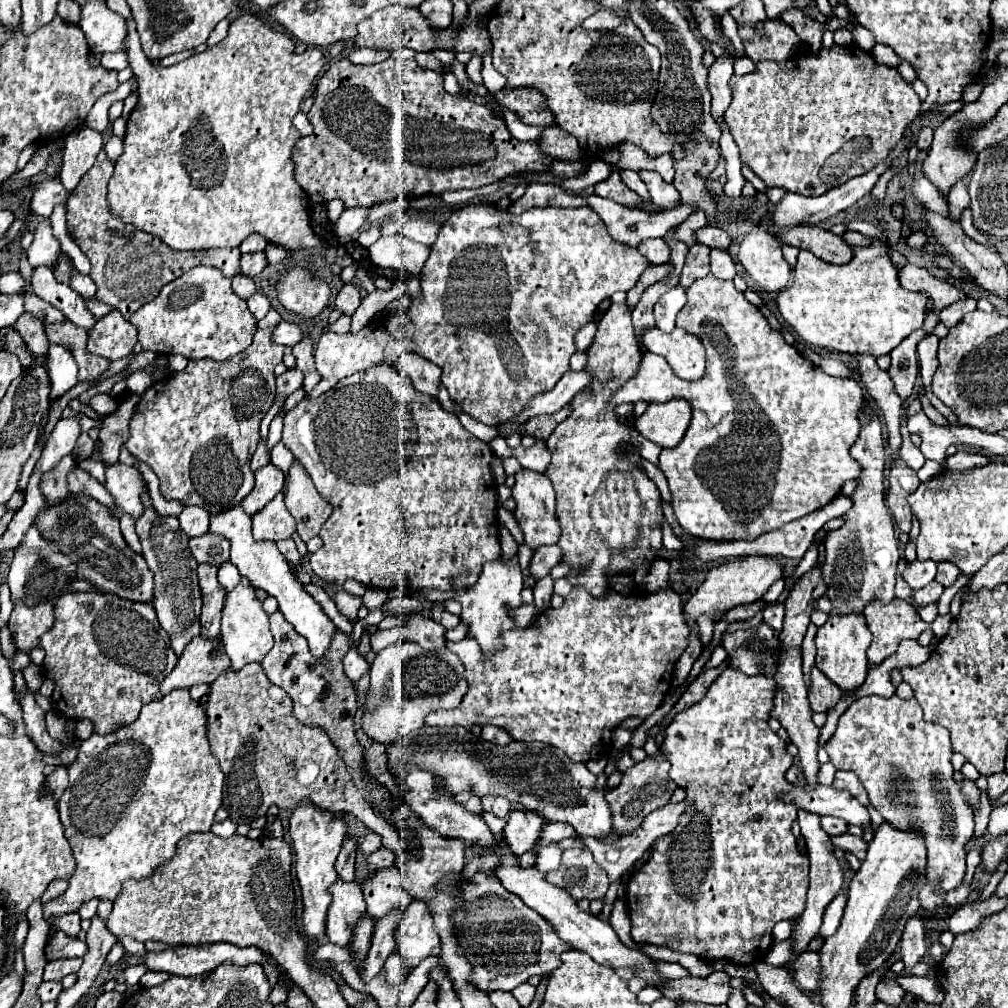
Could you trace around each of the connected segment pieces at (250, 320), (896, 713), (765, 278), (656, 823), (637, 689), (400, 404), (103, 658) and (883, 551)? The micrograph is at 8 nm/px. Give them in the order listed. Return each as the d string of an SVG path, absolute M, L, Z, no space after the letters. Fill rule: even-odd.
M196 266L166 284L152 302L132 314L130 322L138 328L138 342L144 350L152 350L160 356L182 354L188 360L228 360L246 350L256 334L256 320L246 300L234 294L230 278L210 266Z
M896 694L892 698L860 698L844 714L824 750L838 770L852 770L858 774L872 806L886 822L900 830L922 832L928 850L928 882L918 896L920 910L928 918L938 916L944 908L946 894L956 890L964 880L966 842L974 834L974 810L970 810L962 786L954 780L950 732L944 726L926 722L916 698L902 700Z
M754 228L740 244L738 260L764 292L780 292L790 280L790 266L780 246L780 240L762 228Z
M680 802L680 804L666 804L666 806L658 808L658 810L654 810L652 814L648 814L648 816L642 820L642 824L640 824L632 834L620 836L620 838L616 838L616 840L582 838L582 836L578 836L578 834L574 834L574 838L580 838L580 840L586 844L586 848L592 850L594 860L608 872L610 882L614 882L614 880L618 880L618 878L622 876L624 870L628 870L636 860L642 858L642 854L650 848L650 844L654 844L656 838L660 838L660 836L664 836L664 834L670 834L670 832L678 826L678 818L680 818L680 814L682 814L684 810L686 810L686 802Z
M664 588L664 590L658 590L654 594L638 594L638 596L624 596L616 590L606 590L606 598L594 598L592 594L586 594L586 590L578 590L580 596L578 600L572 600L572 598L566 598L564 600L564 606L562 608L546 608L542 610L534 622L528 626L528 628L514 628L514 630L506 630L506 634L502 634L502 650L498 650L498 654L492 654L490 658L484 658L484 654L478 650L478 642L474 642L472 638L464 638L456 644L448 642L446 648L450 652L454 652L462 664L466 666L466 682L468 682L468 692L462 700L462 704L454 710L436 710L432 712L424 724L426 726L444 726L444 728L450 728L450 726L462 726L466 730L472 730L474 726L498 726L502 730L506 730L512 740L518 740L518 742L544 742L544 744L550 744L550 746L556 746L560 750L566 752L566 756L572 760L572 762L588 762L590 758L598 758L598 756L604 756L604 746L608 748L610 746L610 734L616 726L620 726L626 718L630 716L638 716L638 718L648 718L666 698L666 694L670 692L673 681L673 671L678 662L678 658L682 656L682 652L688 648L688 638L690 638L690 626L684 618L684 612L682 612L682 598L670 590L670 588Z
M374 366L366 372L358 372L354 376L348 376L340 380L332 390L324 392L318 398L304 398L298 402L284 418L284 434L282 442L292 450L294 458L304 464L308 470L316 490L332 502L334 512L328 518L328 522L320 530L320 538L324 546L310 554L310 566L314 574L326 582L334 584L338 588L344 586L346 580L356 580L364 584L366 588L380 588L380 590L420 590L420 588L438 588L438 590L462 590L472 586L478 580L478 574L482 570L482 562L496 560L502 550L498 542L498 518L496 518L496 482L490 472L490 462L494 458L490 446L478 438L474 438L456 418L456 414L446 412L438 400L428 398L424 394L418 394L412 390L406 378L402 378L392 366Z
M66 592L54 606L56 624L48 630L40 644L46 652L44 676L54 682L52 706L70 720L88 718L94 722L94 732L106 736L122 726L132 724L142 706L162 700L160 682L174 670L178 656L170 648L170 636L158 624L154 606L150 602L130 602L114 594L100 592Z
M874 416L870 424L860 430L856 444L850 448L850 456L862 466L862 474L856 480L856 488L850 494L852 510L844 514L844 524L826 536L826 560L822 576L826 580L826 594L832 602L830 614L862 614L866 604L880 600L882 604L894 598L896 566L900 560L898 542L894 532L892 514L884 502L884 462L886 450L882 440L880 418Z

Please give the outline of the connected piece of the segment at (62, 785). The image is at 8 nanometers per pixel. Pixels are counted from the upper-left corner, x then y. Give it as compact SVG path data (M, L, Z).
M56 768L50 776L46 777L46 786L52 792L62 794L62 790L66 790L66 786L68 786L68 772L64 768Z

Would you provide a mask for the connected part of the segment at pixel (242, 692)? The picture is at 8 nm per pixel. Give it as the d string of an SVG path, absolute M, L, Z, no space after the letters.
M246 664L242 670L226 670L226 674L218 676L212 684L210 696L206 700L208 712L208 738L216 760L224 772L224 808L230 812L230 820L236 824L250 824L252 820L266 816L268 808L276 804L278 808L296 808L302 802L314 802L330 812L350 812L358 820L362 820L368 828L382 836L384 848L396 852L397 868L406 871L408 854L398 836L398 830L392 828L382 816L378 816L366 802L362 802L362 794L354 790L354 782L350 782L350 774L346 774L346 766L342 766L342 756L336 746L330 742L328 734L318 726L306 726L298 722L292 714L292 700L288 694L272 686L260 664Z

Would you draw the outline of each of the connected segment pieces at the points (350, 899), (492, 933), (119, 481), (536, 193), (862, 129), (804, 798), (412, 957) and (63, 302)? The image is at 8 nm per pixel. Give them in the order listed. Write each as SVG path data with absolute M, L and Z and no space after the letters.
M334 882L330 886L332 902L326 916L326 936L338 946L346 946L350 940L350 924L354 924L362 912L366 912L366 902L362 890L356 882Z
M474 874L474 878L460 880L462 888L462 900L464 904L454 914L454 934L458 934L458 946L462 946L462 954L470 958L470 964L474 966L474 986L478 990L494 992L494 990L514 990L518 984L526 982L530 976L542 976L552 972L560 964L560 954L566 952L570 946L558 938L550 930L550 924L534 910L530 910L520 898L514 898L508 890L498 886L498 880L494 876L486 878L486 874Z
M124 464L106 466L104 486L114 496L116 506L120 506L126 514L132 514L134 518L142 514L144 506L140 502L140 494L146 486L142 484L142 474L136 468Z
M532 182L522 198L518 198L508 210L512 214L522 214L530 208L542 208L542 206L562 206L562 208L574 208L574 206L588 206L586 200L578 194L572 194L556 184L544 184L544 182Z
M830 46L830 48L820 48L820 52L810 52L810 50L798 50L794 54L794 58L788 58L786 62L756 62L754 72L744 74L744 76L732 76L730 80L730 88L732 88L732 104L730 108L724 112L724 120L740 148L740 158L744 164L748 164L752 168L752 172L756 176L760 176L766 186L778 186L784 188L786 192L796 192L802 196L818 196L818 194L826 194L826 190L832 190L834 186L840 186L842 182L866 174L868 170L872 170L876 164L880 164L890 148L902 138L902 132L906 130L906 126L920 114L920 98L918 94L912 90L912 86L898 74L896 68L892 66L880 66L872 60L870 52L864 52L862 48L852 48L852 46Z
M794 786L778 798L818 816L836 816L856 826L868 824L868 808L852 798L848 790L836 790L834 786L816 786L814 790L806 790L804 786Z
M414 898L408 906L404 920L396 932L396 940L398 952L412 966L418 966L426 956L430 956L434 948L440 946L430 910L426 910L426 904L420 898Z
M48 266L34 268L32 292L36 292L36 296L40 296L42 300L50 302L60 312L64 312L64 316L70 322L74 322L76 326L86 328L86 330L90 330L90 326L94 326L96 318L92 312L88 312L82 296L78 292L74 292L70 286L56 282L54 272Z

